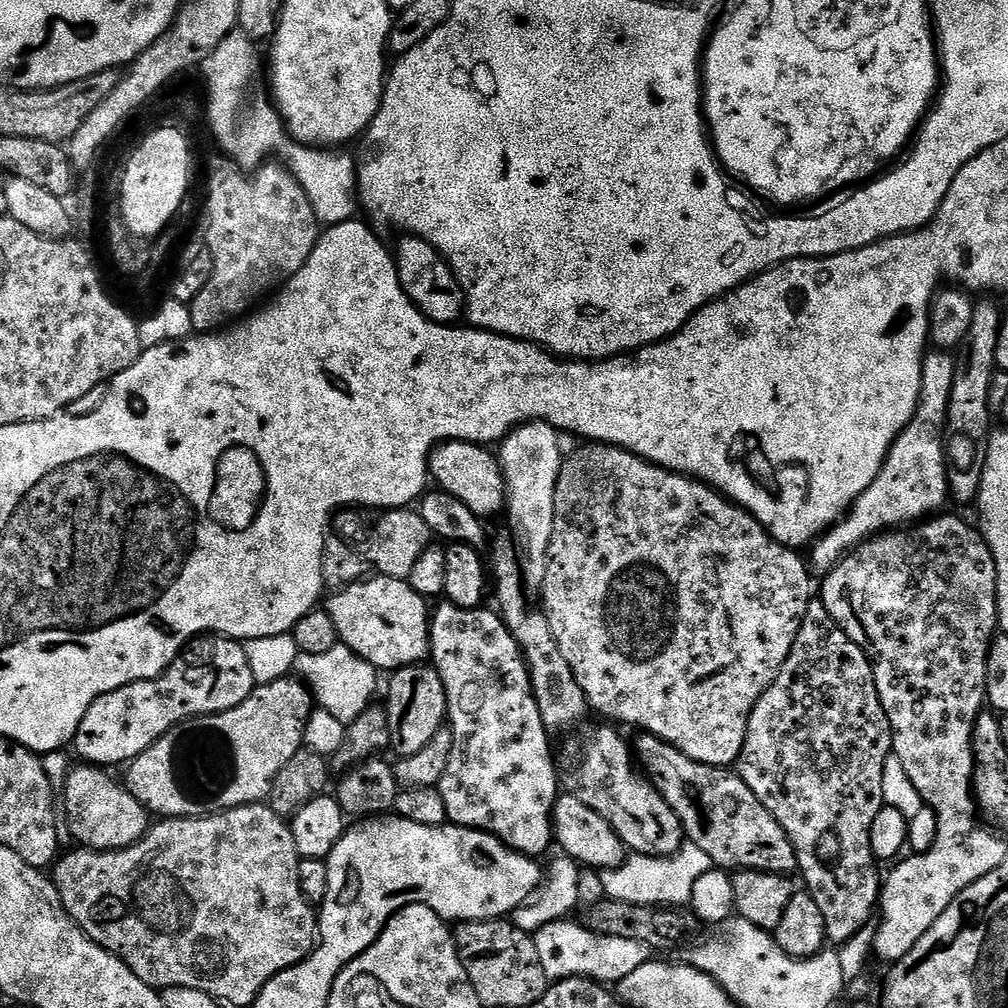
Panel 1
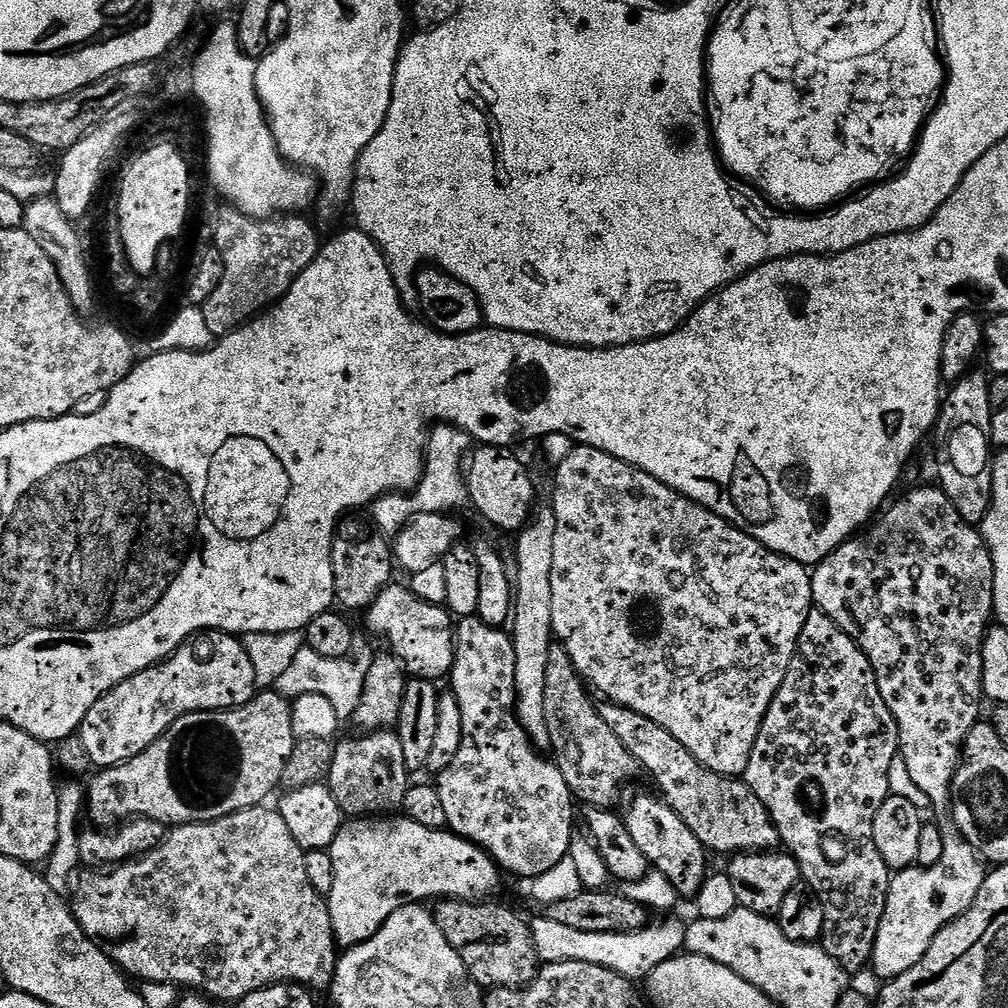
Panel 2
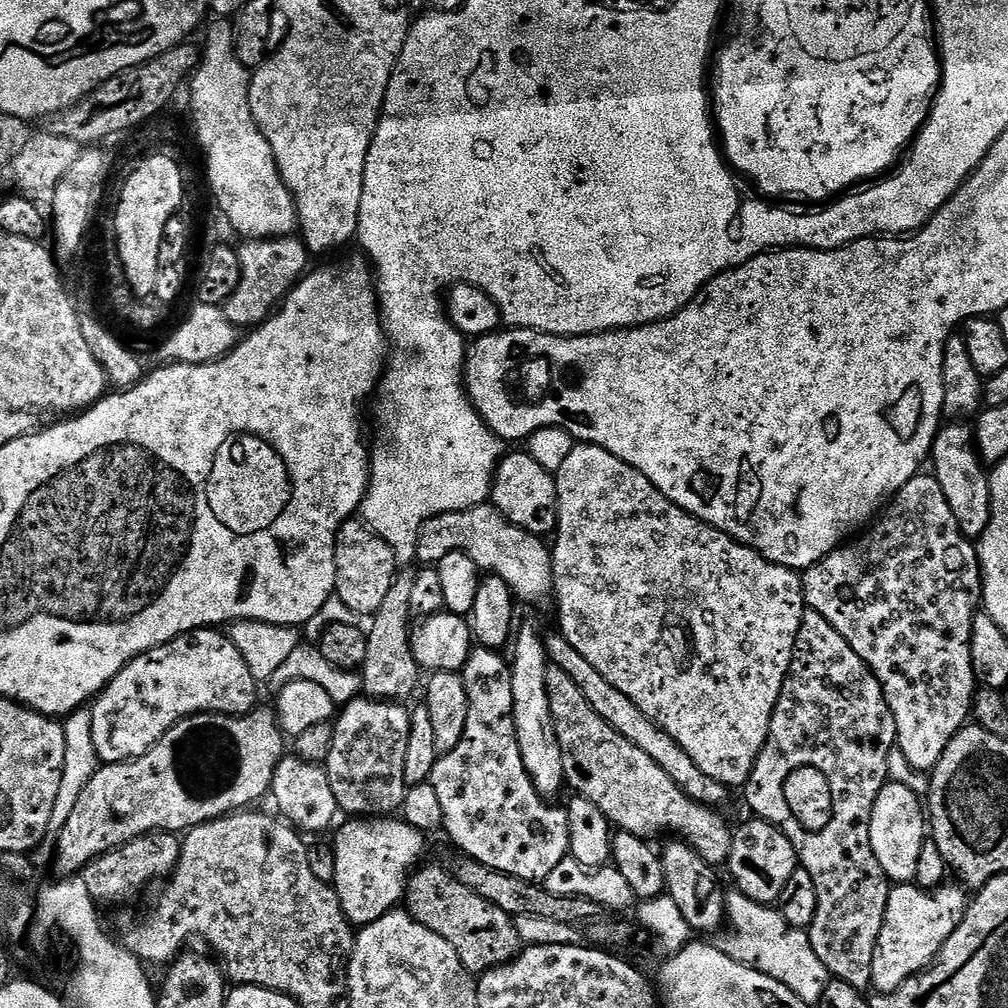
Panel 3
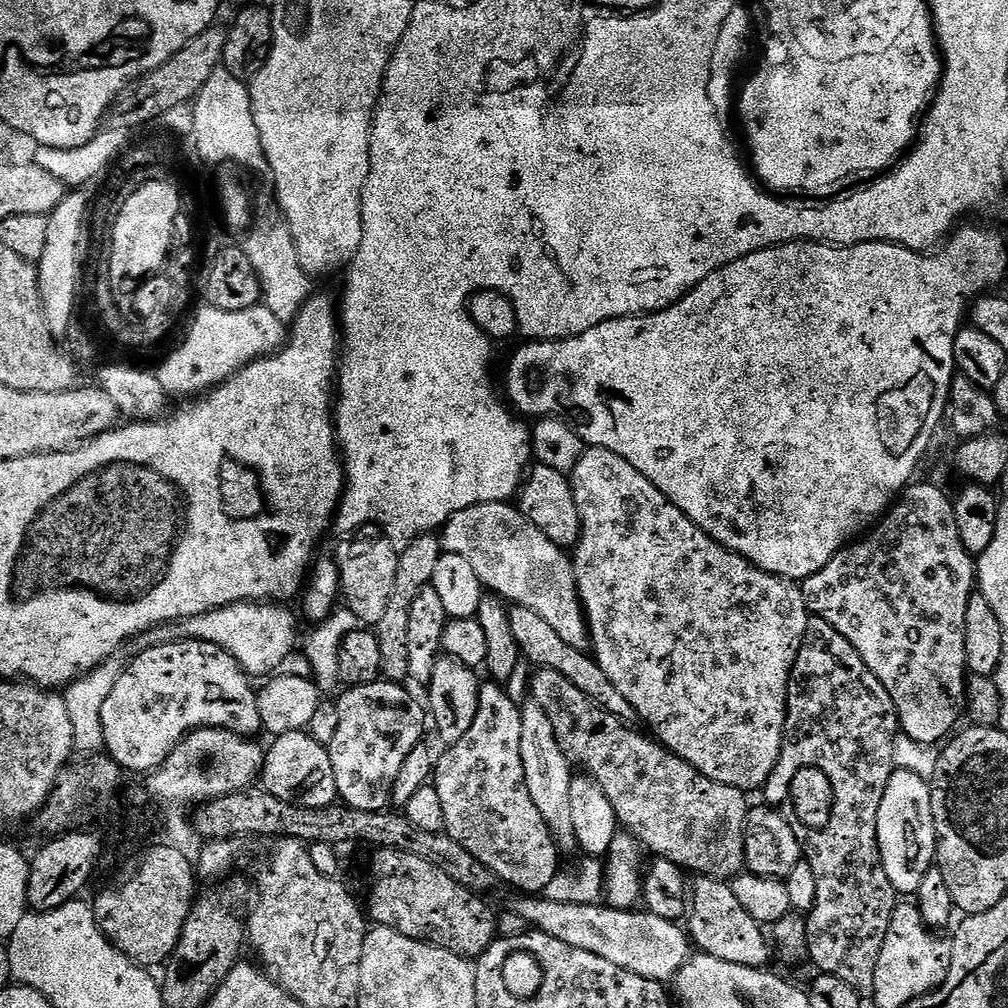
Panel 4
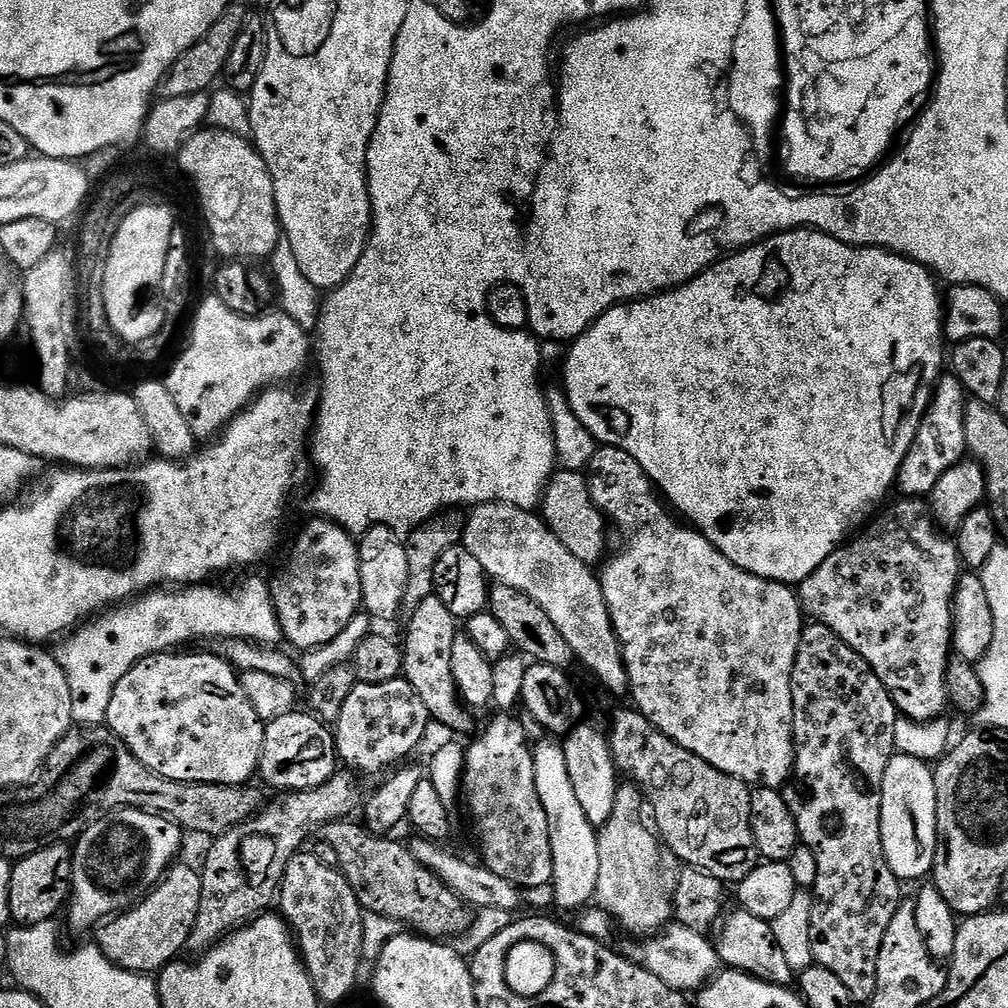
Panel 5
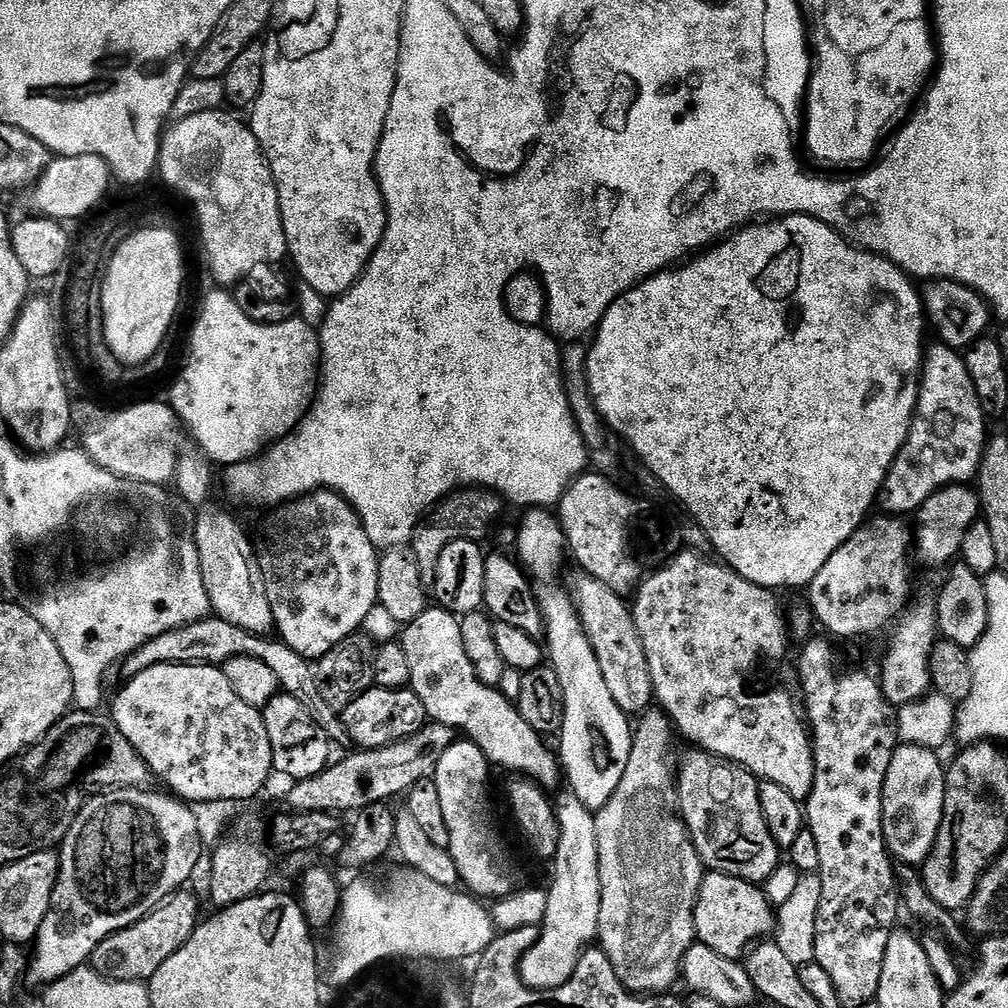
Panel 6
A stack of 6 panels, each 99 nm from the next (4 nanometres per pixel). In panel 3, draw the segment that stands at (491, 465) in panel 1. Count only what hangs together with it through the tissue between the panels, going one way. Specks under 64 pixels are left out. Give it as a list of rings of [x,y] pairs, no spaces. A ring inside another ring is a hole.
[[[527,450],[503,455],[493,478],[490,503],[509,522],[541,538],[556,531],[556,478],[531,457]]]

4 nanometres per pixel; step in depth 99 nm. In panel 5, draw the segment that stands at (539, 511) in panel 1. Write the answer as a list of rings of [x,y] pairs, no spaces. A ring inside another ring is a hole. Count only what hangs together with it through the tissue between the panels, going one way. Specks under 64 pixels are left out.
[[[559,743],[535,745],[532,757],[534,758],[534,786],[538,786],[538,798],[542,802],[542,810],[546,810],[546,822],[550,826],[550,850],[554,862],[550,893],[552,892],[558,907],[575,913],[577,910],[587,909],[593,903],[596,894],[598,866],[600,865],[598,862],[598,842],[600,841],[598,830],[586,818],[586,813],[582,811],[578,797],[574,794],[574,782],[570,782],[570,770],[566,770],[566,754],[563,747]]]

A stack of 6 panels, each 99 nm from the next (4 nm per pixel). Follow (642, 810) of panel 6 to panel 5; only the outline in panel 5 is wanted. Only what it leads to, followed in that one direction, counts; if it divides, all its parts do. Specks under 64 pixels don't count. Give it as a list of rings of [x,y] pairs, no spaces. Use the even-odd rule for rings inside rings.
[[[635,786],[617,787],[614,814],[599,829],[598,886],[595,903],[617,925],[632,936],[651,938],[669,927],[674,916],[672,899],[678,890],[682,865],[669,848],[664,847],[659,835],[644,825],[640,817],[642,793]]]

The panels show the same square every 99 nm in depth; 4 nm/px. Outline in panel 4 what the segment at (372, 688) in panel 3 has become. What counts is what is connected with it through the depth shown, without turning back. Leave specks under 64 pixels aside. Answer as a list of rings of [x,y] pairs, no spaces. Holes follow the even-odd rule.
[[[425,534],[417,540],[411,540],[409,544],[403,545],[398,562],[398,578],[394,582],[394,594],[386,606],[386,615],[382,622],[374,626],[378,646],[382,646],[382,673],[383,679],[393,682],[404,682],[408,680],[410,670],[410,649],[406,646],[410,634],[410,606],[414,606],[414,598],[422,589],[431,585],[434,578],[434,566],[436,560],[442,554],[442,540],[439,535]]]

